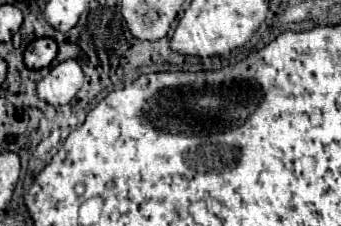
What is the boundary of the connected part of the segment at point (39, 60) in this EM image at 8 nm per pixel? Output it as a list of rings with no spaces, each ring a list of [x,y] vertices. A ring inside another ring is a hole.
[[[35,39],[25,49],[25,65],[29,69],[43,69],[57,57],[57,43],[55,39]]]

